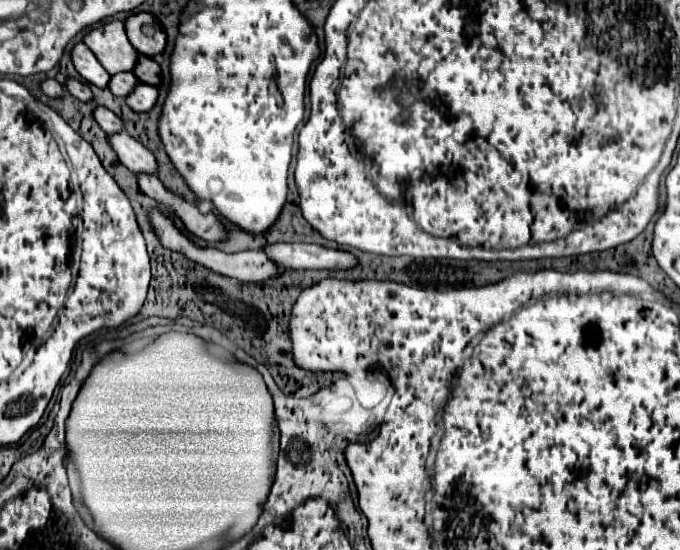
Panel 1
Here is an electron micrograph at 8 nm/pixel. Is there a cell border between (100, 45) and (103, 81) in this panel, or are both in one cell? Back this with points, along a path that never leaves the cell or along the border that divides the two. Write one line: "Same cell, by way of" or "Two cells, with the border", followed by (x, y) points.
Two cells, with the border (83, 42), (91, 49), (95, 57), (98, 57), (99, 63), (103, 65), (107, 73), (110, 73), (112, 76)

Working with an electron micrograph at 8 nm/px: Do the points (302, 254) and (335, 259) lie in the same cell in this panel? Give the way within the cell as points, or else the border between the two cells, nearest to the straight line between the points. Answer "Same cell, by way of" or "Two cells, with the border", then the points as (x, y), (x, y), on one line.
Same cell, by way of (317, 263)

